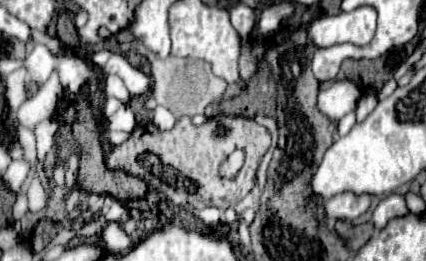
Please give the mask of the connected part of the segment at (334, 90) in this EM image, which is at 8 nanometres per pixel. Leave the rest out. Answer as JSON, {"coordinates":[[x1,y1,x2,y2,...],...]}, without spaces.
{"coordinates":[[337,80,331,88,321,90,317,108,323,116,337,122,337,136,345,136,355,126,355,106,361,98,359,88,349,80]]}

